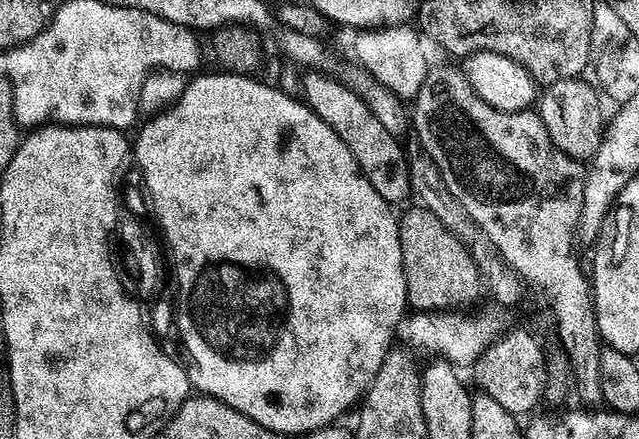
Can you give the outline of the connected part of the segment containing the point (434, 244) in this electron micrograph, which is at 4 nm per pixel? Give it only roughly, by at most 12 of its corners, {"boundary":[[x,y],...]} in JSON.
{"boundary":[[428,209],[399,220],[408,306],[464,309],[483,279]]}

